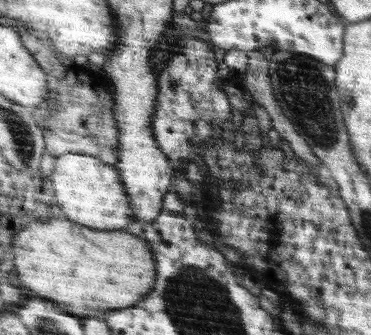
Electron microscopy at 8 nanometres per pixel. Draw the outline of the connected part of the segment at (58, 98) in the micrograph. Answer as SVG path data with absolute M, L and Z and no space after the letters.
M72 57L61 59L64 63L65 69L68 74L53 83L53 80L48 78L46 88L46 101L36 107L33 111L33 116L36 117L37 124L40 125L45 135L45 150L43 158L39 162L38 170L41 173L50 174L56 164L56 157L61 154L85 154L92 155L97 159L103 160L107 164L116 164L118 155L116 154L119 149L119 127L116 126L117 112L113 112L112 107L116 106L116 91L114 90L113 83L109 81L107 74L93 74L91 67L86 57Z

